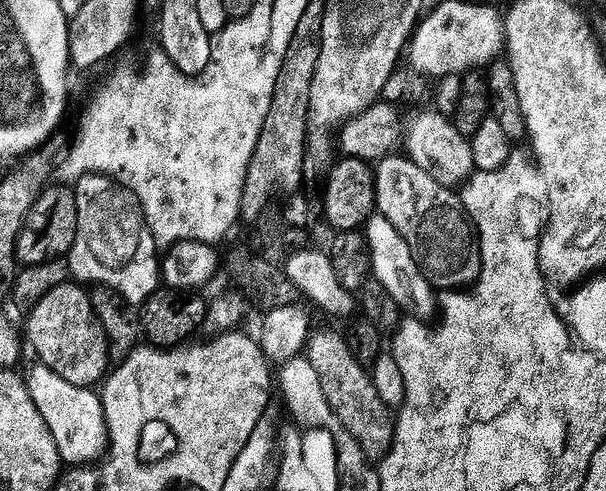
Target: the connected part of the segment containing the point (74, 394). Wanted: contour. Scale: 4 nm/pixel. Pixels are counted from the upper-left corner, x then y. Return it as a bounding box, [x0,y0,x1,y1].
[27,363,110,467]

